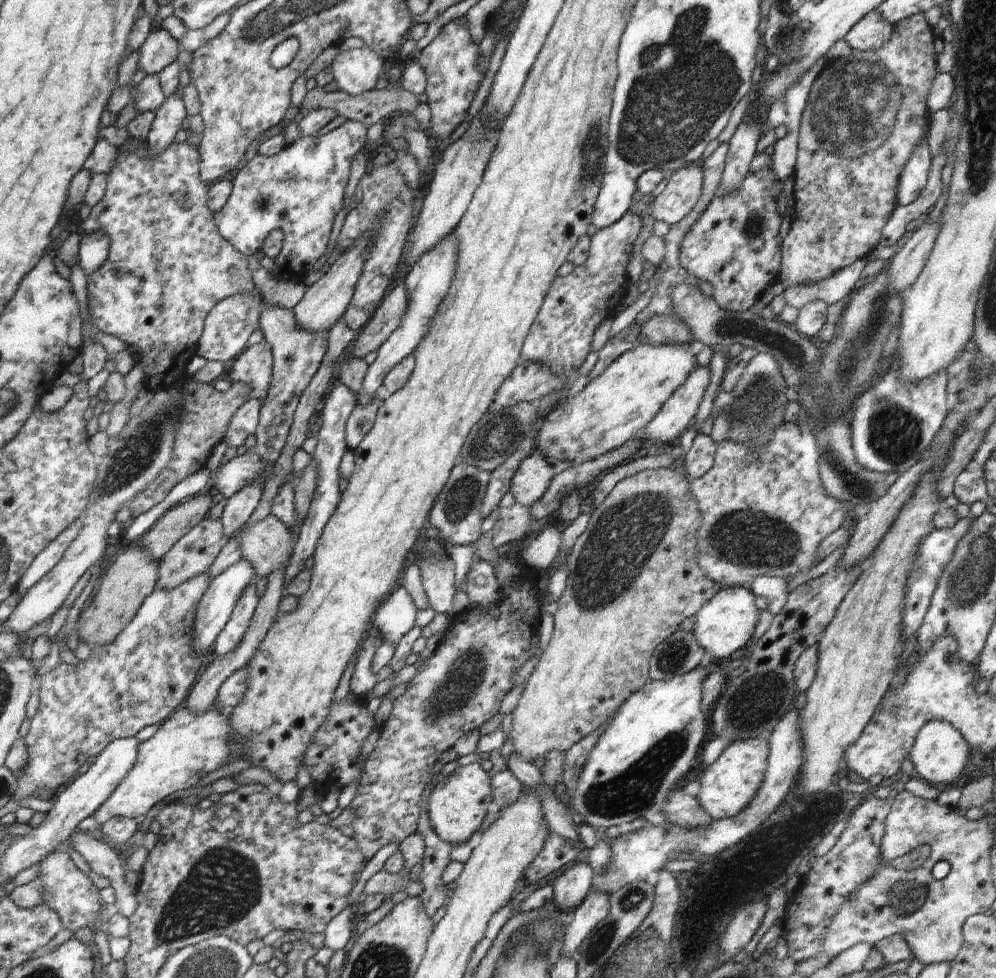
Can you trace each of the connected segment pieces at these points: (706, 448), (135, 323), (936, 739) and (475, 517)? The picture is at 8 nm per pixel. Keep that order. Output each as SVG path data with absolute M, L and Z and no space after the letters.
M703 433L696 435L691 448L683 454L685 470L688 478L698 478L704 476L712 468L715 459L715 443L709 436Z
M184 141L183 143L173 143L173 145L165 150L159 157L152 159L147 153L147 147L140 148L136 152L132 152L129 156L125 156L118 152L118 156L114 165L106 176L108 176L107 189L104 198L91 208L90 216L86 221L80 222L78 233L84 235L89 232L103 230L111 238L108 258L104 264L87 276L87 293L88 293L88 310L90 310L90 318L92 318L93 326L103 333L115 336L120 340L129 344L130 350L134 356L134 366L140 365L144 372L144 386L154 392L164 391L172 386L181 385L188 377L186 365L190 358L197 354L196 346L198 339L201 337L205 318L208 316L210 309L221 300L229 296L241 293L242 291L251 291L256 288L251 270L248 269L248 258L243 255L233 244L230 244L216 228L213 221L213 212L207 205L208 189L199 177L200 156L196 146Z
M936 720L925 724L920 729L909 754L914 765L915 776L937 787L950 786L966 768L969 756L970 746L967 740L952 726L952 723Z
M462 460L451 470L450 476L444 485L444 488L438 493L434 506L431 508L428 525L439 531L441 538L449 541L452 545L469 545L480 538L480 526L484 519L480 507L483 505L487 486L491 473L464 463Z

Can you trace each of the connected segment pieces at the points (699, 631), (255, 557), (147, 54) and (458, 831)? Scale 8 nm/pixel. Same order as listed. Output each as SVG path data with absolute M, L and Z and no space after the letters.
M744 587L719 588L717 593L696 613L696 623L692 632L716 660L724 663L728 658L742 653L743 647L750 641L752 632L757 630L760 609L754 603L756 595Z
M270 514L264 520L254 523L250 527L244 526L243 530L232 538L240 539L242 558L246 559L256 569L259 578L262 578L273 572L285 570L295 545L291 535L289 528Z
M159 29L147 36L139 50L138 68L146 75L157 75L176 60L179 44L168 31Z
M470 763L457 768L446 779L439 777L437 781L427 804L429 823L443 841L454 845L466 843L488 814L488 804L493 800L491 778L479 763Z

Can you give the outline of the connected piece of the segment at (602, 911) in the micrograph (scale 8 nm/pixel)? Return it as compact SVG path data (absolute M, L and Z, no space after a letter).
M594 887L583 898L572 915L572 922L566 928L561 956L576 956L580 943L589 935L589 932L601 920L608 916L609 894Z

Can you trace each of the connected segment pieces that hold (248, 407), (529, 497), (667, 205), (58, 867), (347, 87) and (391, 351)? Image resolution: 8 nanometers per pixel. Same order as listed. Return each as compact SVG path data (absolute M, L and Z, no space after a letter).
M247 400L240 408L235 410L234 416L229 418L225 437L227 446L242 446L244 440L255 434L260 416L262 401Z
M532 453L528 458L525 458L518 467L518 470L512 477L509 491L514 495L515 502L527 507L531 507L537 500L543 497L544 492L548 490L550 480L554 478L558 472L557 466L548 463L544 457Z
M701 162L690 163L668 174L668 178L652 200L652 214L656 221L662 220L672 226L680 222L698 202L703 187L703 170Z
M52 852L44 862L38 864L38 868L41 871L38 878L45 886L44 903L58 913L63 928L76 932L88 925L95 926L100 920L100 906L102 906L103 901L94 883L74 865L69 854Z
M364 46L338 53L331 66L340 91L358 96L376 89L378 78L384 75L383 62L376 49Z
M452 232L447 234L435 247L427 250L412 265L410 272L406 276L402 286L407 290L407 307L404 314L400 317L398 328L382 343L377 350L376 360L369 365L368 372L363 380L361 396L358 404L367 406L376 396L381 393L384 377L391 371L403 358L412 355L419 345L419 342L427 332L432 317L436 314L440 303L450 290L452 279L457 268L458 254L457 238Z

